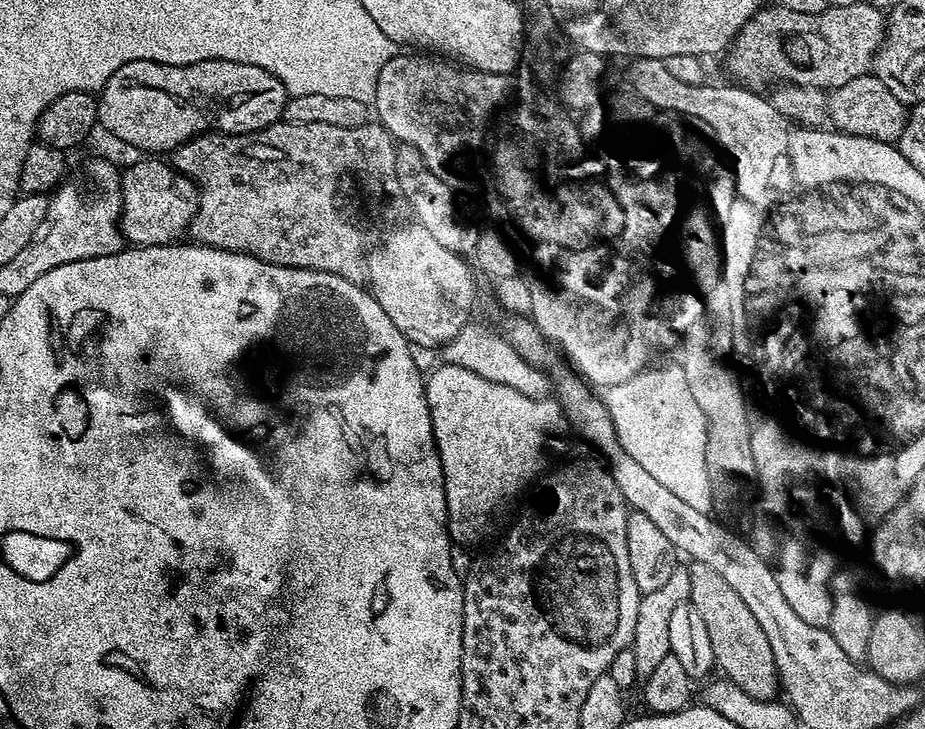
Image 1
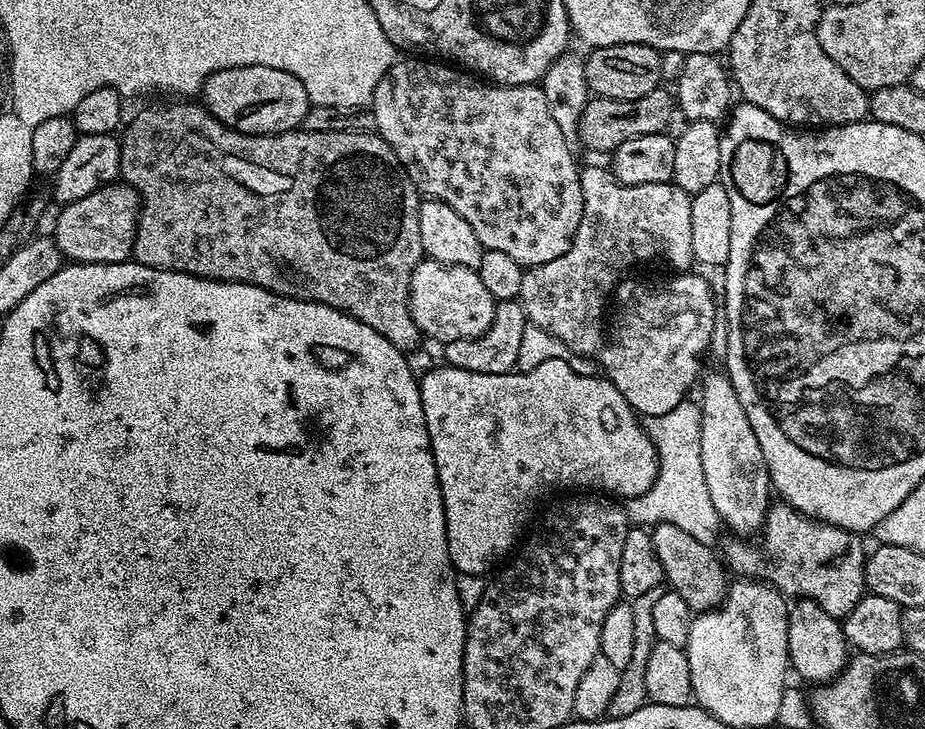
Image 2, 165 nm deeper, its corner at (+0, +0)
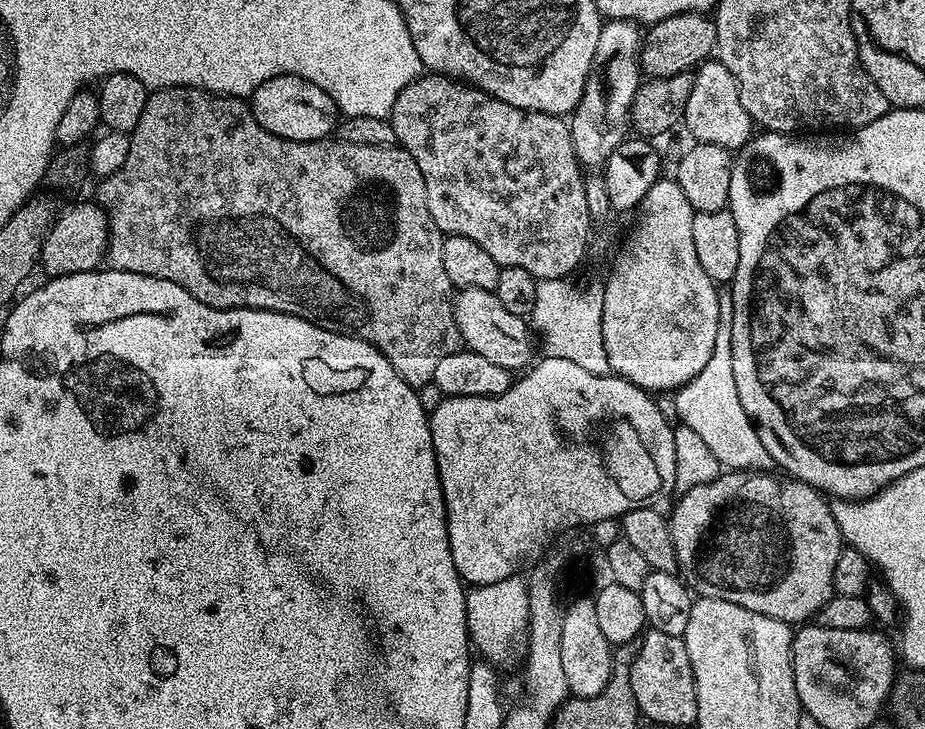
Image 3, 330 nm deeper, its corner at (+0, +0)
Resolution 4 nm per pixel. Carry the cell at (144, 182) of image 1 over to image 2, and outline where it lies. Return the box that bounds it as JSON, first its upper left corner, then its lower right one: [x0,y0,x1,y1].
[52,182,140,263]

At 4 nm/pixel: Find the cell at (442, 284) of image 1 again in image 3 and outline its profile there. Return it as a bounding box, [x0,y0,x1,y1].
[454,288,533,370]

